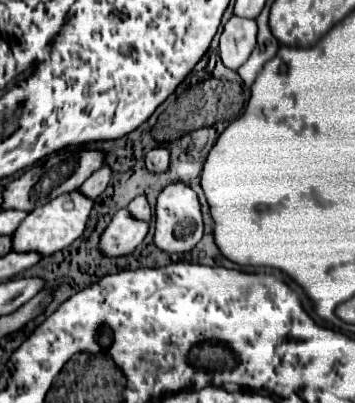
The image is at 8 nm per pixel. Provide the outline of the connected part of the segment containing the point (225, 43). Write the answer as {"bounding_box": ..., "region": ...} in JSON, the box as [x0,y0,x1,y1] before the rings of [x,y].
{"bounding_box":[219,16,257,70],"region":[[[231,16],[231,20],[223,28],[221,44],[219,44],[223,64],[227,68],[237,70],[249,58],[255,46],[255,36],[257,36],[255,20]]]}

